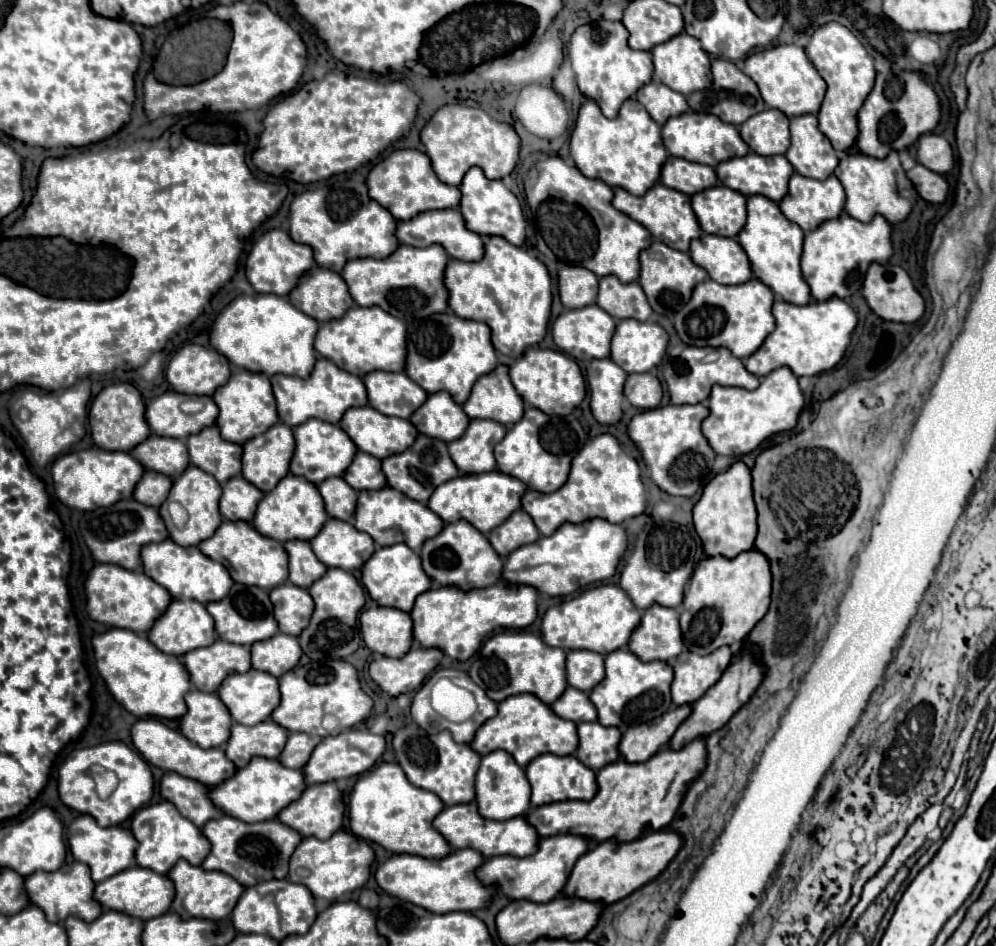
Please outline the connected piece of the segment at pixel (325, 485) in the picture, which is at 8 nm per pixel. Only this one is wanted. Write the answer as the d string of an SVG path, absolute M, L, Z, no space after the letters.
M328 477L318 485L318 491L324 499L326 513L334 519L352 523L354 505L356 505L356 491L346 485L342 477Z

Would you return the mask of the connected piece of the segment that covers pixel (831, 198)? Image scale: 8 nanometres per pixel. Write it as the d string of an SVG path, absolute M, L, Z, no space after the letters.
M794 173L788 183L788 193L784 195L784 199L778 205L780 205L780 211L792 223L796 223L802 231L812 231L820 223L824 223L828 219L836 219L840 215L840 211L844 209L844 203L846 203L846 193L842 189L842 183L834 175L830 175L824 181L818 181L818 179L808 179L808 177Z

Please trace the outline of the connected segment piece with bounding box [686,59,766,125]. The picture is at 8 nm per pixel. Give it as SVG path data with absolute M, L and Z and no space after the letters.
M726 59L712 61L712 85L704 91L690 93L686 97L686 101L690 105L690 111L712 113L712 115L716 115L722 121L732 123L732 125L742 125L748 117L764 111L764 107L766 107L760 93L758 93L756 83L748 75L744 75L732 61L726 61Z

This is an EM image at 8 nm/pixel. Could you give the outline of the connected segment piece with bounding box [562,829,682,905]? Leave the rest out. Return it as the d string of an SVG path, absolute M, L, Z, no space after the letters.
M646 829L646 833L638 841L630 841L622 845L618 845L618 841L604 841L602 845L594 845L576 861L562 889L562 895L586 899L592 903L604 903L604 905L616 903L628 897L638 887L652 881L660 871L664 871L666 865L672 861L672 857L678 853L680 845L682 845L680 835L668 829L662 831Z

